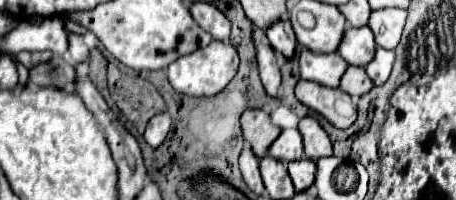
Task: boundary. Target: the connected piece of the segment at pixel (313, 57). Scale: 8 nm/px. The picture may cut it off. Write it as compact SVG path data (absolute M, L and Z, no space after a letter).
M303 49L299 57L299 71L301 79L321 83L325 87L339 87L339 81L343 73L347 71L349 63L339 55L339 53L313 53Z

